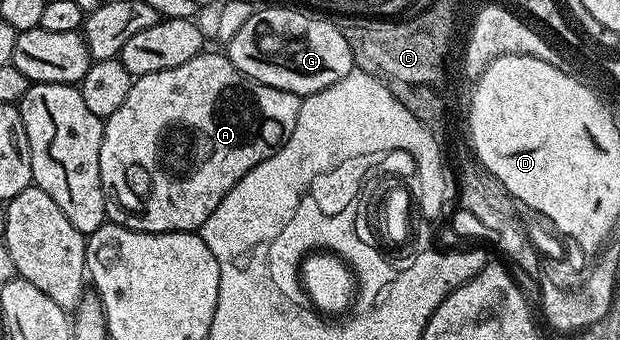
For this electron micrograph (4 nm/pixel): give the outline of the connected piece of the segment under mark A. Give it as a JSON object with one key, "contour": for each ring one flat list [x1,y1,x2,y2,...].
{"contour":[[202,53,191,57,191,61,183,61,183,65,175,65,175,69,163,69,159,73,147,73,146,75,136,76,131,85,131,90,128,91,126,99,123,100,123,105,119,105,119,109,115,109,115,113,111,113,108,119,104,120,103,141,99,145,99,177,101,178,101,188,105,194,105,213,108,222,117,223,119,226,126,227,132,231,150,231,151,233,163,233,164,231,196,232,203,225,203,221,207,221,207,217,211,217,211,213,215,213,219,201,223,201,223,197,227,197,227,193,231,193,231,189,235,189,235,185,239,181,243,181,243,177,247,177,247,173,251,173,251,169,255,169,255,165,267,161,267,157,274,155,287,141,287,137,291,137,291,133,295,133,295,121,299,121,299,109,301,108,302,96,296,95,295,93,287,93,283,89,268,87,259,81,255,81,251,77,247,77,243,73,239,73,239,69,235,69,235,65,229,60,228,54,209,54,210,53]]}

